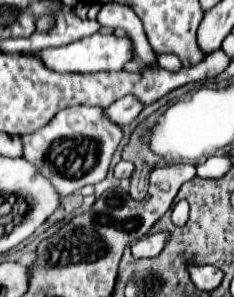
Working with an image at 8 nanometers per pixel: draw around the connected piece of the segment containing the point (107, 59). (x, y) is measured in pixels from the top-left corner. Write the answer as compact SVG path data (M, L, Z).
M93 34L89 38L81 38L67 46L59 48L43 48L33 52L49 70L59 74L91 74L105 70L121 70L127 60L133 58L133 46L129 38L119 38L115 34Z

